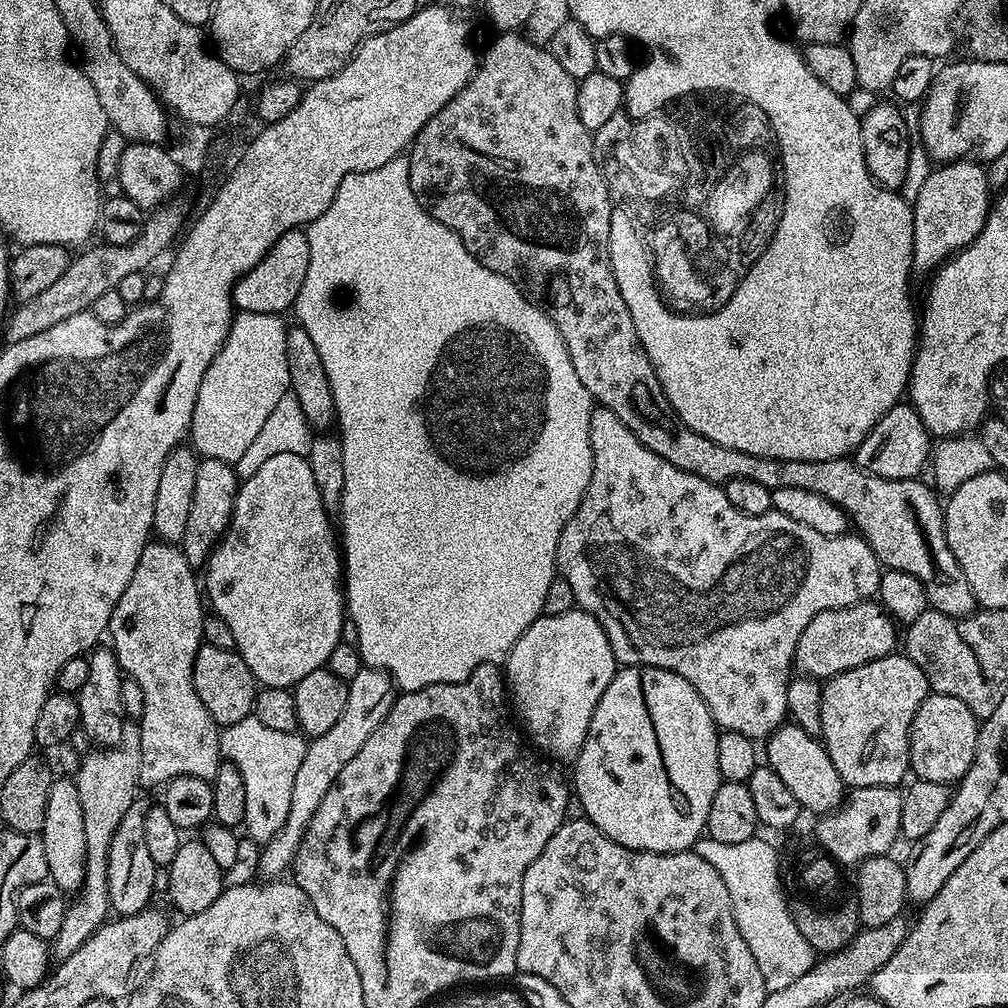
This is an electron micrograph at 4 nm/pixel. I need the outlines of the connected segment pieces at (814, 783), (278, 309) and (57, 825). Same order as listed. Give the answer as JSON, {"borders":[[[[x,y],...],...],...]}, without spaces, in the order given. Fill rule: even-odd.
{"borders":[[[[785,722],[767,737],[768,760],[767,767],[782,778],[786,790],[798,798],[801,809],[805,813],[820,812],[827,814],[835,812],[846,799],[844,779],[834,770],[834,762],[830,762],[830,754],[824,749],[823,743],[817,737],[806,734],[798,725]]],[[[292,228],[239,282],[232,286],[233,305],[241,312],[254,314],[284,314],[295,305],[298,290],[306,282],[306,270],[310,270],[310,242],[304,228]]],[[[53,779],[50,798],[46,798],[46,822],[38,834],[46,850],[48,879],[53,880],[66,894],[79,893],[86,874],[86,833],[82,823],[82,802],[78,799],[75,779]]]]}

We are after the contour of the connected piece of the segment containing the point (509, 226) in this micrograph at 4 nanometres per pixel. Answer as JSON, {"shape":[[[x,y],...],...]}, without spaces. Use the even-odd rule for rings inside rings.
{"shape":[[[519,31],[501,32],[495,37],[497,40],[485,50],[484,56],[479,57],[478,67],[472,76],[466,82],[466,86],[422,130],[417,134],[416,139],[410,145],[408,157],[408,177],[410,178],[410,190],[414,190],[414,198],[426,210],[426,214],[433,216],[442,226],[454,230],[458,238],[490,270],[502,274],[508,280],[513,280],[535,303],[539,304],[548,317],[558,326],[558,334],[566,342],[566,350],[570,354],[570,362],[574,362],[574,370],[581,380],[582,386],[592,395],[593,401],[599,407],[613,412],[618,419],[625,424],[646,446],[646,450],[654,450],[658,458],[670,462],[670,466],[678,466],[678,470],[686,470],[698,478],[706,478],[706,482],[723,486],[728,480],[734,478],[746,478],[758,482],[767,488],[777,488],[778,486],[798,486],[798,490],[814,490],[814,494],[822,494],[822,498],[830,498],[839,508],[848,515],[849,521],[854,525],[855,531],[863,536],[866,543],[876,552],[881,565],[885,569],[893,568],[902,570],[906,574],[914,574],[918,582],[928,595],[928,603],[933,609],[947,616],[970,616],[977,611],[978,605],[974,598],[974,590],[970,590],[970,582],[966,582],[966,574],[962,574],[962,566],[958,566],[958,558],[950,554],[950,546],[946,542],[946,530],[944,529],[944,509],[941,501],[936,501],[937,493],[933,491],[927,483],[923,484],[923,479],[914,480],[891,480],[890,478],[878,478],[874,474],[864,471],[858,467],[851,459],[841,458],[839,460],[767,460],[754,454],[742,454],[742,450],[730,450],[730,446],[718,446],[718,442],[710,442],[702,434],[690,430],[676,417],[675,410],[670,406],[662,386],[658,382],[656,367],[650,362],[642,342],[638,338],[638,330],[634,330],[634,318],[630,318],[630,310],[626,310],[626,302],[622,302],[622,294],[618,290],[618,282],[614,282],[614,270],[610,266],[610,254],[608,253],[608,243],[610,242],[610,218],[612,217],[613,203],[608,199],[609,181],[604,179],[604,173],[594,162],[594,150],[592,149],[592,133],[582,126],[582,118],[578,118],[578,98],[576,97],[577,81],[562,70],[558,58],[548,52],[547,47],[534,43],[528,39],[527,35]]]}

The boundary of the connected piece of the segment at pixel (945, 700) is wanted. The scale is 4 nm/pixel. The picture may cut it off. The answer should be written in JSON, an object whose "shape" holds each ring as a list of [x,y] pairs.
{"shape":[[[932,692],[927,696],[922,702],[922,706],[918,706],[918,710],[914,714],[914,722],[908,735],[910,742],[908,763],[915,779],[949,786],[963,780],[966,770],[970,770],[970,766],[974,762],[980,726],[981,721],[970,710],[970,706],[966,706],[966,702],[958,702],[958,698],[950,698],[941,692]]]}

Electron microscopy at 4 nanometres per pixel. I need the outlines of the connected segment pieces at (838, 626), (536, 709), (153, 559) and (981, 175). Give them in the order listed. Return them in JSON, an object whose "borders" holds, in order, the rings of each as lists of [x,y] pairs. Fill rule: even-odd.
{"borders":[[[[876,602],[822,610],[822,614],[814,614],[814,618],[810,618],[810,626],[806,626],[806,630],[802,630],[802,638],[798,638],[795,667],[803,675],[827,682],[831,676],[842,674],[854,666],[893,655],[895,648],[892,647],[898,644],[896,631],[898,628],[892,617]]],[[[579,610],[553,616],[542,614],[521,634],[518,642],[514,642],[506,657],[506,692],[510,697],[511,711],[522,728],[524,723],[523,731],[527,739],[549,761],[561,760],[562,763],[571,765],[582,750],[582,742],[586,742],[594,706],[598,706],[598,698],[606,694],[606,686],[610,686],[617,671],[618,661],[614,650],[602,626],[591,614]]],[[[159,538],[153,539],[142,550],[142,558],[138,558],[134,578],[130,578],[130,586],[122,590],[122,598],[118,598],[118,606],[114,606],[114,614],[107,630],[107,635],[112,636],[110,647],[118,658],[121,673],[142,686],[144,713],[138,722],[142,746],[141,785],[159,785],[161,781],[167,782],[179,776],[197,776],[211,782],[222,762],[221,729],[214,718],[210,718],[210,710],[202,706],[202,698],[198,698],[192,681],[192,663],[201,644],[205,643],[205,617],[206,604],[202,599],[202,588],[198,583],[197,573],[184,557],[183,547],[166,544]]],[[[963,159],[941,163],[933,167],[932,173],[922,185],[915,204],[912,205],[914,218],[914,250],[912,267],[917,273],[932,274],[957,252],[974,242],[984,228],[990,207],[990,185],[983,163],[974,159]]]]}

